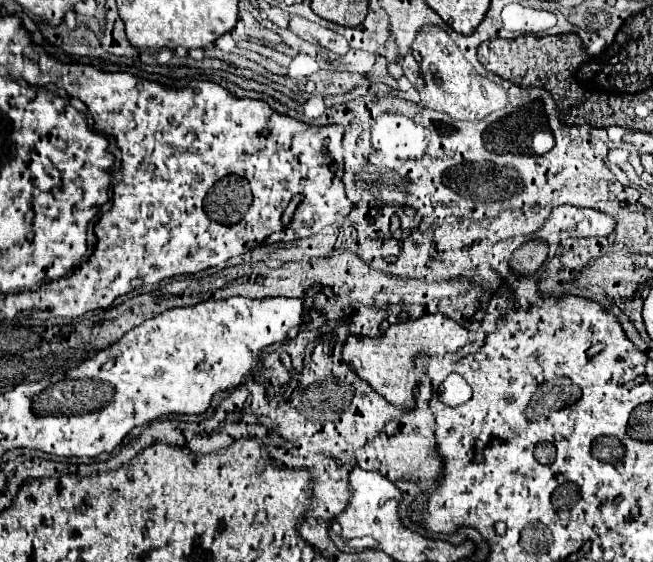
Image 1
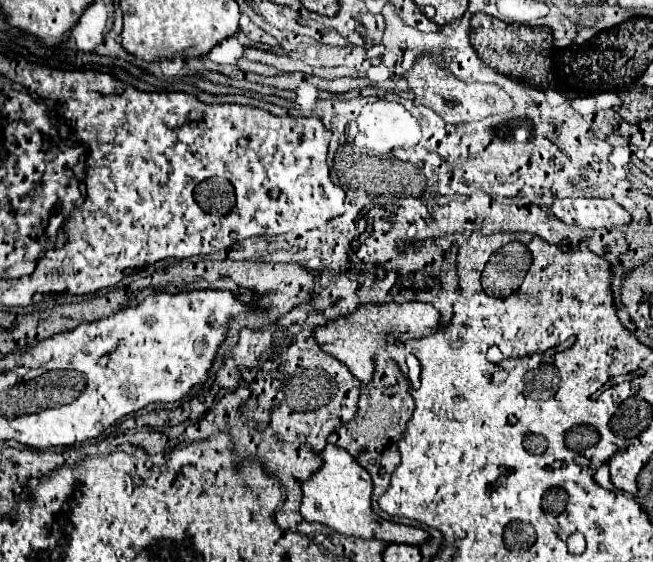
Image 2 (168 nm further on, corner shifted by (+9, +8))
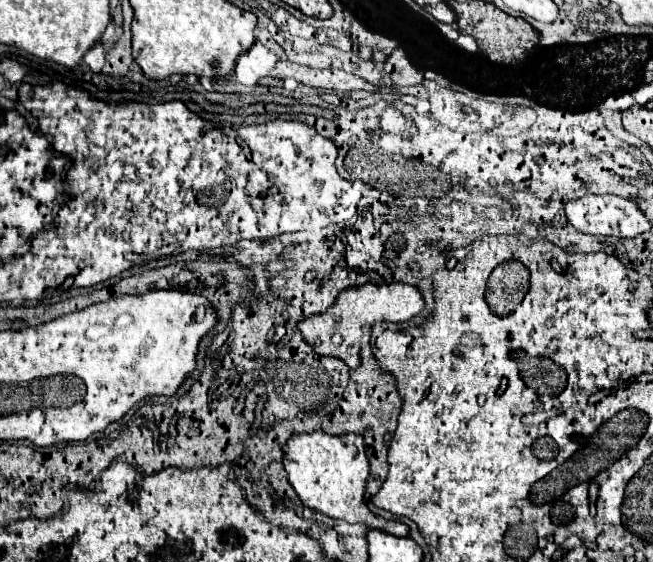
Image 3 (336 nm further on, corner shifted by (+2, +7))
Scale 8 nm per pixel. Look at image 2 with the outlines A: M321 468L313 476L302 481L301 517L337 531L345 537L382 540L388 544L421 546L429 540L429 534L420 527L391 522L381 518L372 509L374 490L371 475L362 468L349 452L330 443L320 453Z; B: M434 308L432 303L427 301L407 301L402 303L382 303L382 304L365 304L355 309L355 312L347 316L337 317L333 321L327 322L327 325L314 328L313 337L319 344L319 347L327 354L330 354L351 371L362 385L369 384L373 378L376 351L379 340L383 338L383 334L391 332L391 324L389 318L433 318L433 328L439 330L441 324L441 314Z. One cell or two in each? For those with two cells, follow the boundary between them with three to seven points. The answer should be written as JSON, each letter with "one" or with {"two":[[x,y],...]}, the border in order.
{"A":"one","B":"one"}

